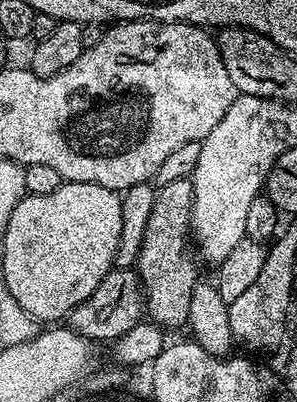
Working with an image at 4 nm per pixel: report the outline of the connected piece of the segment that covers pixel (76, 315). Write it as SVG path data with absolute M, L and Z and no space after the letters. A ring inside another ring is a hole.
M190 179L169 182L155 192L152 213L144 228L144 241L140 241L136 264L136 271L142 274L142 283L133 275L133 270L110 270L104 281L92 289L92 297L80 301L80 305L70 311L68 326L71 331L83 335L88 341L119 339L128 333L128 329L132 329L132 325L143 322L142 291L146 294L146 311L150 314L147 316L159 327L186 327L192 289L200 279L192 254L190 219L193 196L193 182Z

